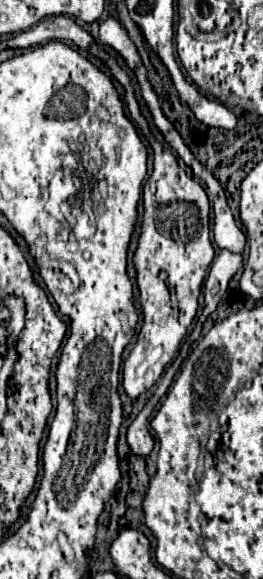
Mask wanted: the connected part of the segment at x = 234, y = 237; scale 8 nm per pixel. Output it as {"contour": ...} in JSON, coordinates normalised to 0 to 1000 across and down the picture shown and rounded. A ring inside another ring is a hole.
{"contour":[[[768,288],[776,299],[760,299],[760,306],[776,302],[776,320],[783,320],[783,333],[806,347],[806,361],[814,361],[814,420],[837,430],[867,430],[882,437],[920,437],[928,423],[935,423],[935,406],[920,402],[920,396],[897,389],[882,364],[867,361],[859,351],[859,337],[844,320],[814,309],[814,302]]]}

